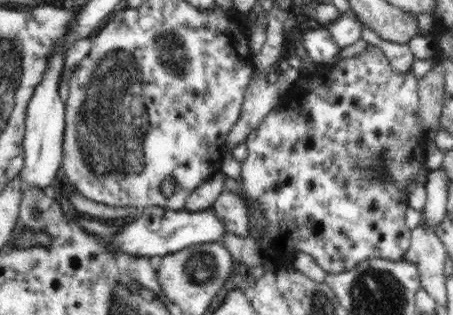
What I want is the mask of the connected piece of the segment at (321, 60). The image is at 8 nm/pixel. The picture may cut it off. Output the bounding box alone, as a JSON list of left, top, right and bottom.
[304,25,341,65]

